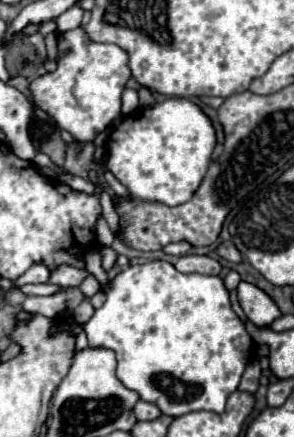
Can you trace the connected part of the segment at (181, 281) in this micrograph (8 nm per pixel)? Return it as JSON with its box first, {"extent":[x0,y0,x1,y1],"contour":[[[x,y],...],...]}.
{"extent":[83,262,253,416],"contour":[[[147,262],[129,266],[111,280],[105,304],[83,324],[91,348],[111,348],[119,362],[119,380],[139,392],[141,400],[153,402],[163,414],[183,416],[193,410],[211,410],[221,414],[231,392],[239,386],[241,374],[251,358],[253,340],[245,324],[233,312],[229,292],[219,276],[181,274],[169,262]]]}

